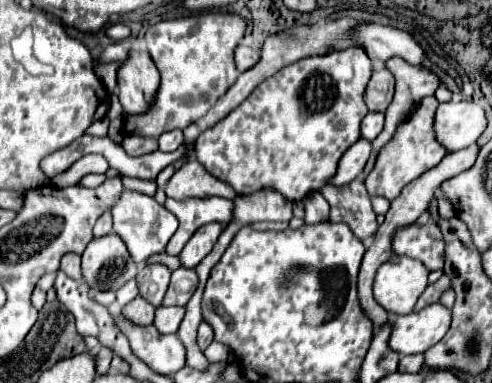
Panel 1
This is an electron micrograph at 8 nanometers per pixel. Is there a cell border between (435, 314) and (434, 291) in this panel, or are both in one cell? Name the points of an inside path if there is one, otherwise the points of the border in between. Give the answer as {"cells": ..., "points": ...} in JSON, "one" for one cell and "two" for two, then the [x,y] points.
{"cells":"two","points":[[414,312],[421,311],[421,309],[424,309],[425,307],[427,307],[427,305],[434,305],[435,303],[440,303]]}

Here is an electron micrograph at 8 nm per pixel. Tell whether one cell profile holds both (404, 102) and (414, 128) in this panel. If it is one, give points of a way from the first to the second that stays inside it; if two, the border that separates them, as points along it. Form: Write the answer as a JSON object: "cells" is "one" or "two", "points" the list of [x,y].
{"cells":"two","points":[[364,180],[373,170],[379,153],[396,136],[397,129],[412,117],[412,114],[416,112],[416,108],[425,97],[434,96]]}

